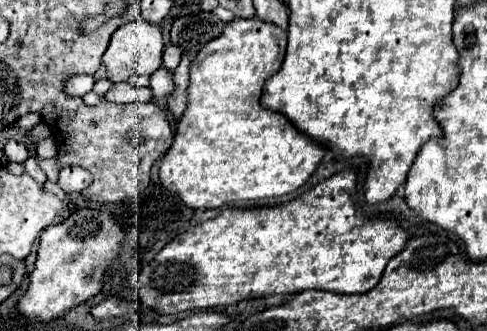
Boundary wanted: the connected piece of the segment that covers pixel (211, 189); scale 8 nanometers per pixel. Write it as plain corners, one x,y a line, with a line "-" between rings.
236,19
230,29
206,43
190,67
188,101
182,117
176,123
176,135
160,161
160,183
164,189
174,191
180,201
190,209
214,209
234,201
268,199
296,191
308,181
324,157
322,145
310,141
296,131
280,113
260,107
260,95
268,75
274,75
286,51
286,31
258,19

